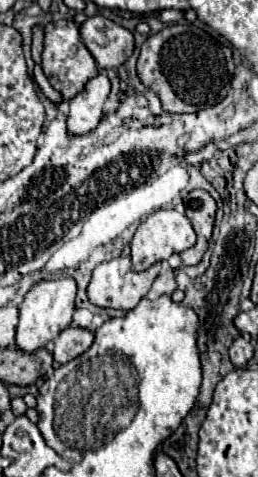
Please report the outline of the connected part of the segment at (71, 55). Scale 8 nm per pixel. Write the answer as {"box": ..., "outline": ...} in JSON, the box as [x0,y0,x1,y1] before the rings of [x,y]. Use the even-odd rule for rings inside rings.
{"box":[41,20,99,100],"outline":[[[53,20],[45,26],[45,48],[41,68],[49,78],[51,86],[63,94],[63,100],[71,100],[73,96],[77,96],[83,86],[99,74],[97,62],[81,42],[79,28],[73,24],[73,20]]]}

